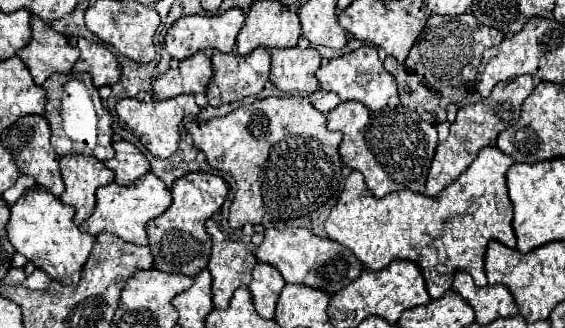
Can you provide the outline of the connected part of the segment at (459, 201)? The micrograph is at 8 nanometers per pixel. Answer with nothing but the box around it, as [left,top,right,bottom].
[325,146,515,299]

